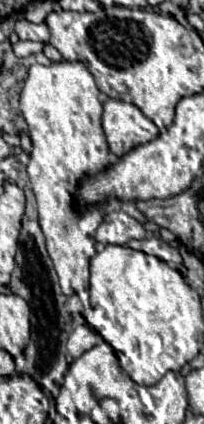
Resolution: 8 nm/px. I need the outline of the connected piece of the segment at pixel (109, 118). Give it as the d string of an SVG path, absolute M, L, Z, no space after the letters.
M107 99L103 105L103 131L113 155L123 157L133 147L149 143L159 129L133 103Z

